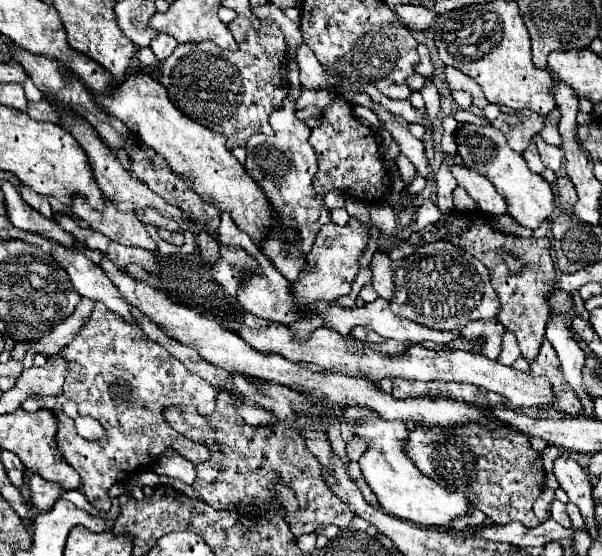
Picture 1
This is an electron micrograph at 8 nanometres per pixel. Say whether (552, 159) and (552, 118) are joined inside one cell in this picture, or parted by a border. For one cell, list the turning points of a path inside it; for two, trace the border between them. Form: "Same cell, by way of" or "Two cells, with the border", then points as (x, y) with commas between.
Two cells, with the border (539, 133), (541, 135), (541, 138), (543, 138), (543, 140), (547, 144), (561, 147)

